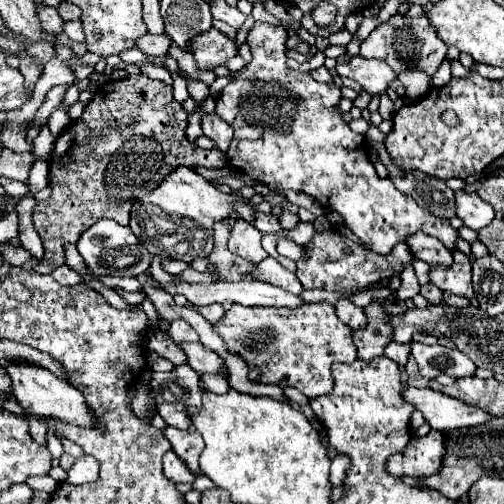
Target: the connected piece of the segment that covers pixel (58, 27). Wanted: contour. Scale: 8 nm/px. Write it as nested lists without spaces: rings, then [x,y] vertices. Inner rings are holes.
[[[39,7],[39,15],[41,15],[41,23],[43,23],[43,29],[51,35],[61,35],[63,33],[63,23],[59,13],[53,9],[53,7]]]

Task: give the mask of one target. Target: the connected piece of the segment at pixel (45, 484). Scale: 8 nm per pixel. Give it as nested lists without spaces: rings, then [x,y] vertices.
[[[49,475],[37,477],[37,479],[29,479],[27,485],[29,485],[31,489],[35,489],[35,491],[45,491],[45,493],[49,493],[49,495],[53,495],[53,491],[57,489],[57,483],[55,483]]]

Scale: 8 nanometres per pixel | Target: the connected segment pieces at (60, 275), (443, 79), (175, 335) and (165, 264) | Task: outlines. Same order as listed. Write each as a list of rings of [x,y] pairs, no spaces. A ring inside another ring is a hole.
[[[67,265],[57,267],[57,271],[53,271],[53,277],[55,277],[61,285],[75,285],[77,281],[83,281],[81,275],[77,275],[75,271],[71,271]]]
[[[445,59],[433,76],[434,86],[442,87],[449,83],[451,78],[451,62],[448,59]]]
[[[173,321],[169,327],[169,337],[173,339],[175,345],[183,345],[183,343],[197,343],[199,335],[197,331],[185,323],[185,321]]]
[[[163,259],[161,261],[161,267],[163,267],[163,271],[167,271],[167,273],[171,273],[171,275],[179,275],[183,269],[187,269],[189,265],[185,263],[185,261],[177,261],[177,259]]]

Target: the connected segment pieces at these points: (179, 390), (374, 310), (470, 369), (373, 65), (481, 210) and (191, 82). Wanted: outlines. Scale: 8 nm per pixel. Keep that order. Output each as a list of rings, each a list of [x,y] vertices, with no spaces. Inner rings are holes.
[[[179,365],[171,369],[169,373],[151,373],[151,391],[155,397],[157,413],[165,419],[167,425],[177,429],[189,427],[189,417],[185,415],[187,407],[201,407],[201,387],[199,387],[199,375],[189,365]]]
[[[391,293],[387,299],[373,299],[363,311],[367,315],[367,325],[351,333],[353,345],[357,349],[357,357],[363,361],[371,361],[383,355],[383,349],[393,339],[393,325],[389,321],[389,313],[383,309],[383,303],[395,303],[397,293]]]
[[[413,343],[413,357],[421,369],[421,375],[427,379],[435,379],[437,375],[445,373],[449,377],[465,377],[475,373],[475,363],[461,353],[457,347],[443,347],[443,345],[425,345]]]
[[[355,55],[349,61],[337,63],[335,69],[341,77],[349,77],[357,81],[371,95],[381,95],[389,87],[389,83],[397,79],[395,71],[385,61],[365,59],[361,55]]]
[[[455,191],[455,213],[471,229],[479,231],[493,221],[493,207],[485,203],[477,193]]]
[[[185,79],[187,81],[187,89],[189,89],[189,97],[197,103],[197,107],[203,105],[203,101],[209,97],[209,87],[201,81],[195,79]]]

